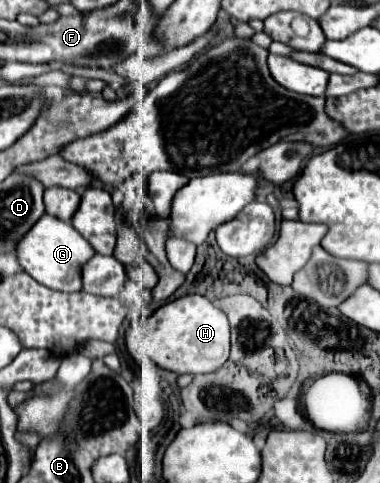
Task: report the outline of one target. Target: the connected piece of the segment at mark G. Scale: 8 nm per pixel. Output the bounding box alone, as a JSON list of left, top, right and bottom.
[17,215,95,291]

